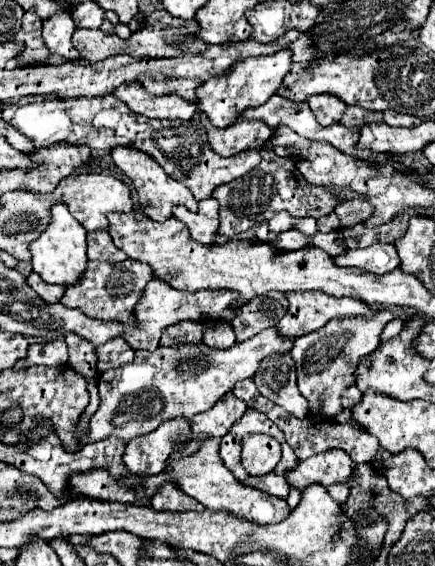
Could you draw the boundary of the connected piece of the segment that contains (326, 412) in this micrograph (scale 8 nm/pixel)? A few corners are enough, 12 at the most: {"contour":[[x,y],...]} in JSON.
{"contour":[[330,320],[292,358],[312,418],[334,420],[386,322]]}

